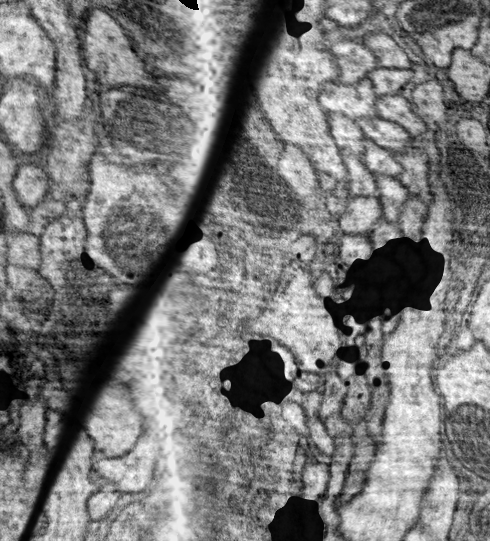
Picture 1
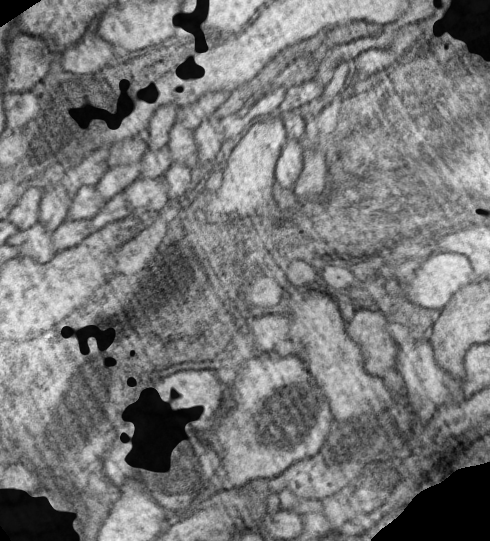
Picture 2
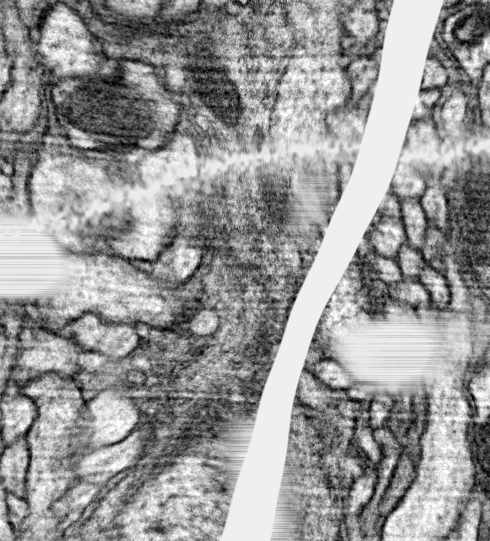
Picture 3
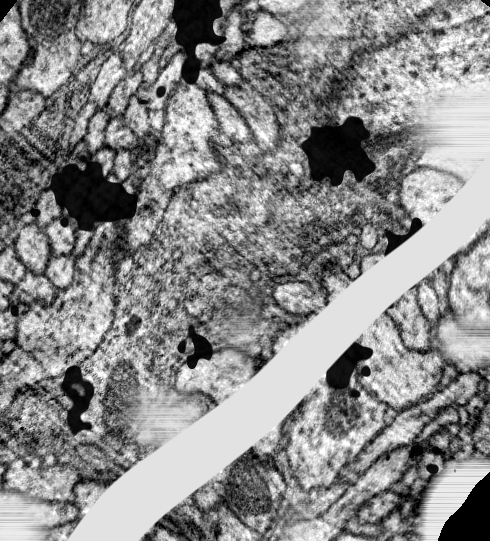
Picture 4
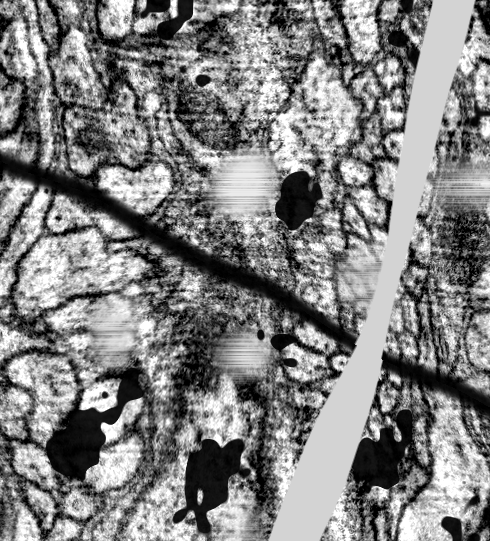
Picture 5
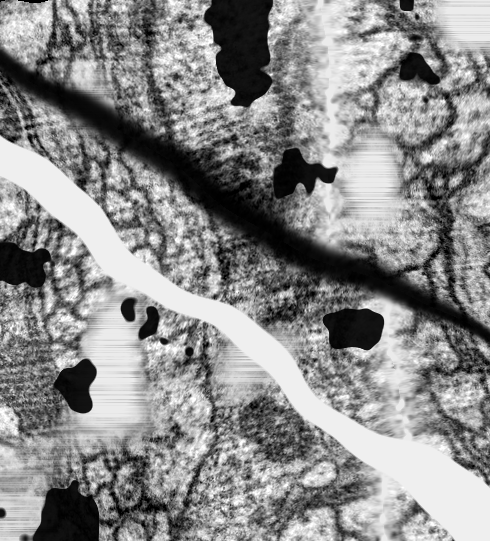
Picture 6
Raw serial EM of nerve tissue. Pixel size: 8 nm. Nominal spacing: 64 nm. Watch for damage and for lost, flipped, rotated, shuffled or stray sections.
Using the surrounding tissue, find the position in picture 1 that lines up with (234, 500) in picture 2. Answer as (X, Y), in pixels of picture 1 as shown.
(77, 153)

